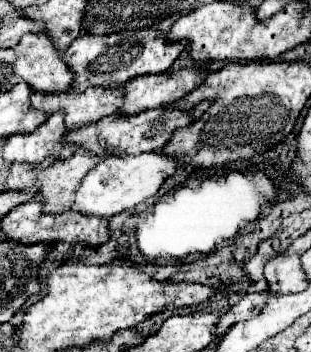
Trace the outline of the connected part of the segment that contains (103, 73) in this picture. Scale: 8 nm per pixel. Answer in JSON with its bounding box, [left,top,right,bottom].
[61,28,185,90]

